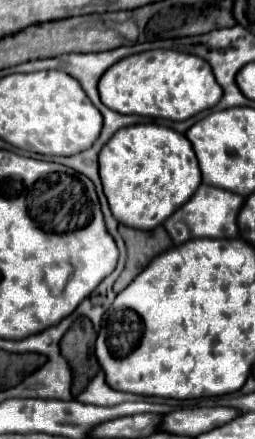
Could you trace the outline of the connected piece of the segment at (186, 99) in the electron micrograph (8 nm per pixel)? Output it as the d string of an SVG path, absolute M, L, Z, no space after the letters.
M146 50L118 60L100 78L98 92L102 102L114 112L138 114L162 120L186 120L196 112L212 108L222 98L222 88L216 84L206 60L176 52L176 50Z

